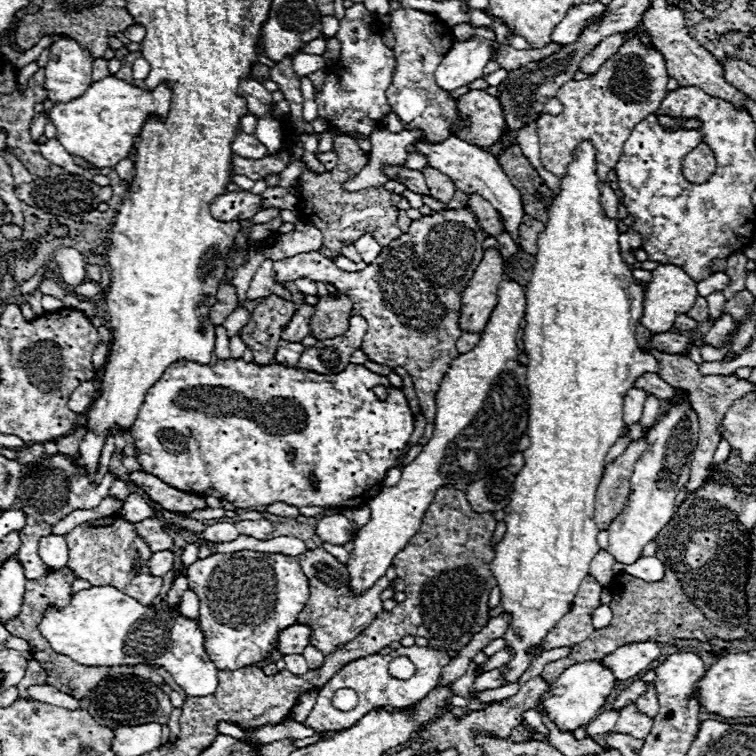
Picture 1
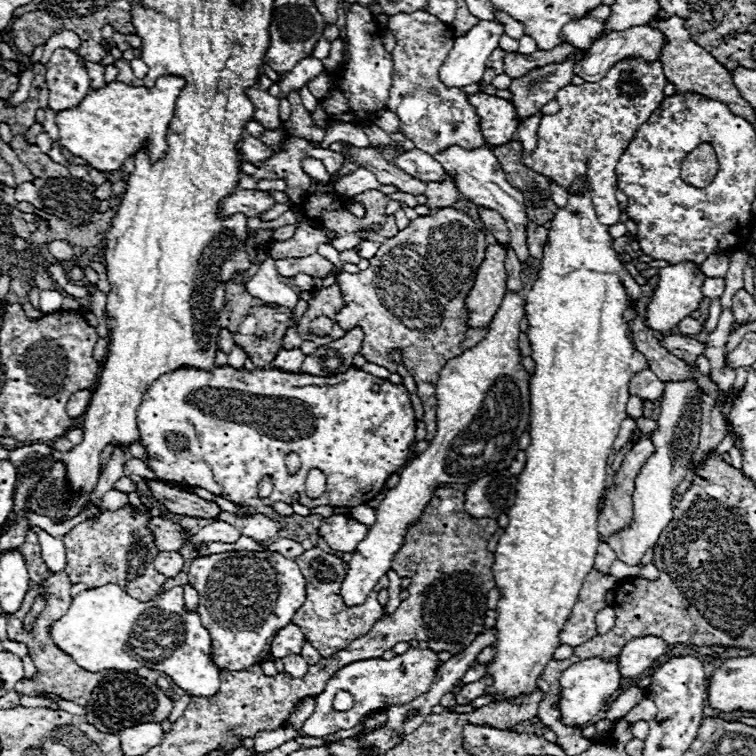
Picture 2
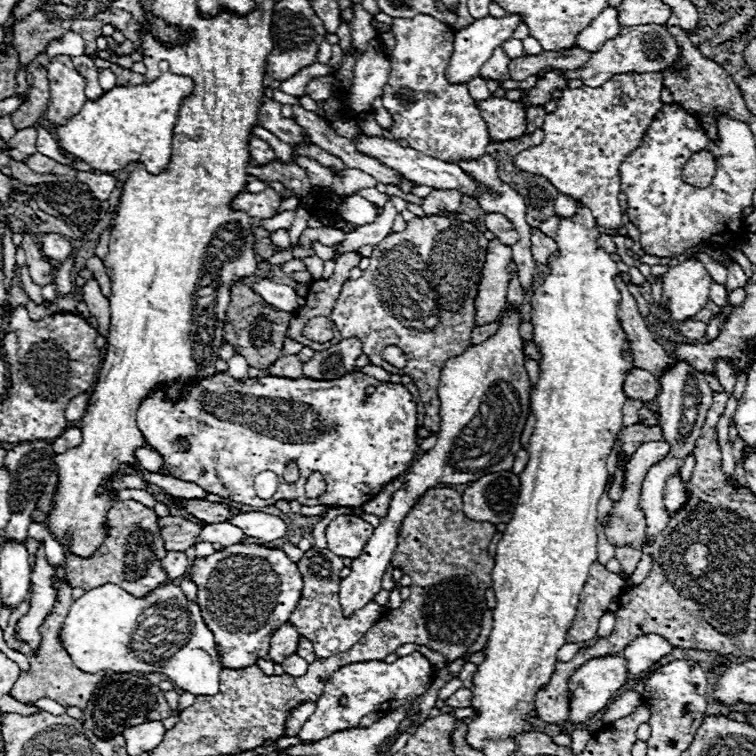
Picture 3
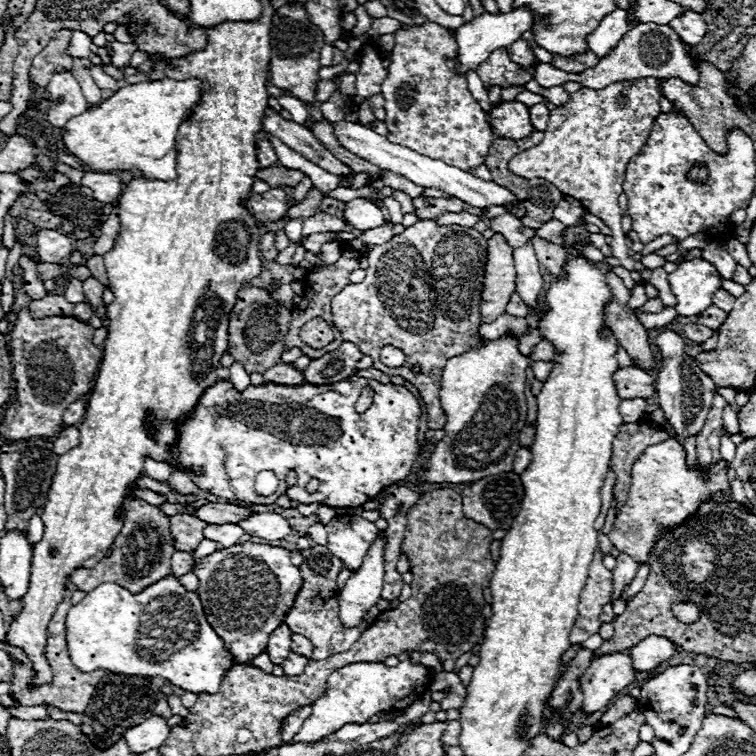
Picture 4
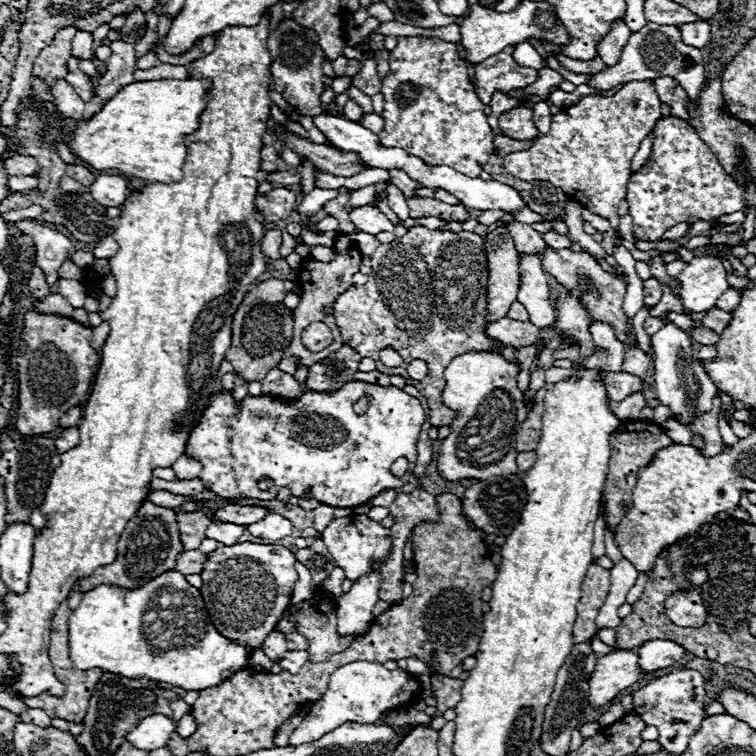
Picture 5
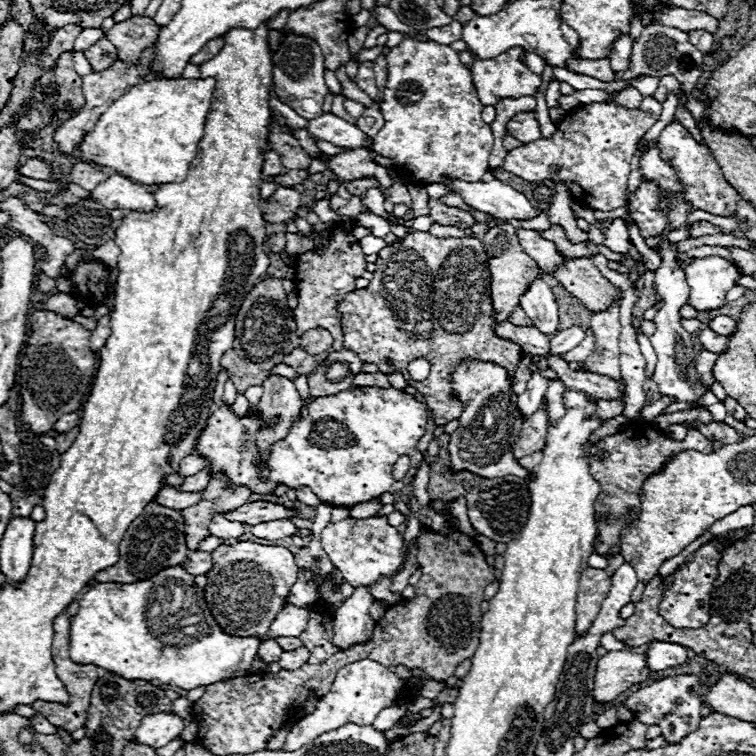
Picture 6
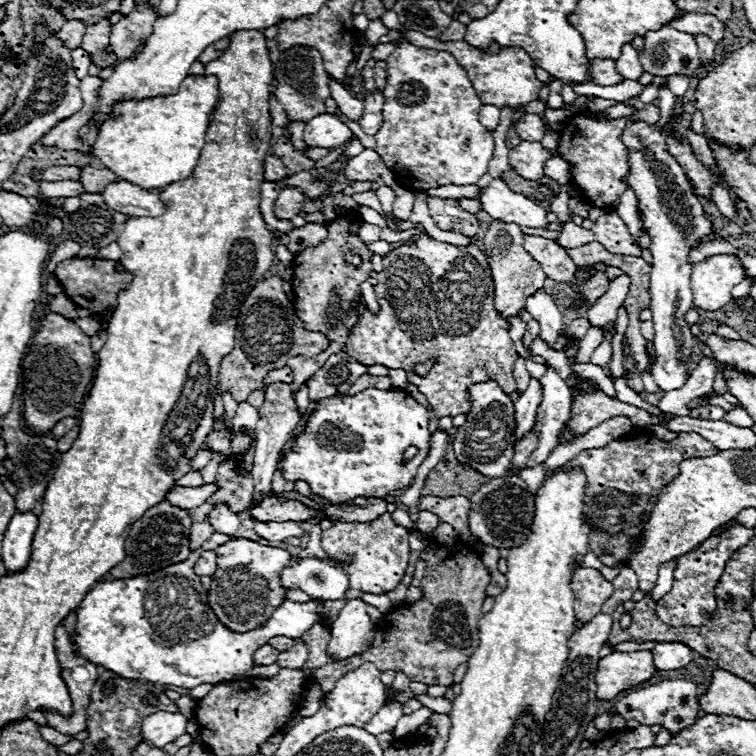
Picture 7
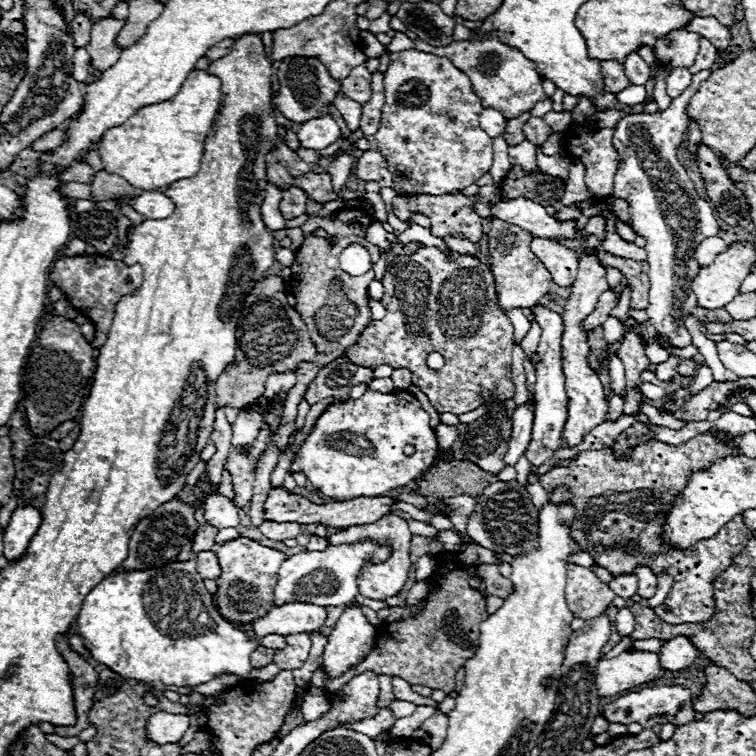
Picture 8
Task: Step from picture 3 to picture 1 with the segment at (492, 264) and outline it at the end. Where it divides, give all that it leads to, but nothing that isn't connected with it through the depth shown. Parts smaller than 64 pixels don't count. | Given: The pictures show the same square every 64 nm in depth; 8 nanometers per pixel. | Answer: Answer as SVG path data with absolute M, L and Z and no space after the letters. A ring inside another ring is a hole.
M488 248L462 296L460 326L464 332L482 332L498 304L498 288L504 278L504 262L498 248Z

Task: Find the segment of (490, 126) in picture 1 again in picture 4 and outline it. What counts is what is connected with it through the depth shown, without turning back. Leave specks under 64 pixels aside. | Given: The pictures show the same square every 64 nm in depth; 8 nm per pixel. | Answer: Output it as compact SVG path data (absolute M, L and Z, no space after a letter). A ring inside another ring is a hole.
M504 102L498 108L492 108L488 114L492 132L500 138L522 140L534 132L530 122L530 110L520 102Z

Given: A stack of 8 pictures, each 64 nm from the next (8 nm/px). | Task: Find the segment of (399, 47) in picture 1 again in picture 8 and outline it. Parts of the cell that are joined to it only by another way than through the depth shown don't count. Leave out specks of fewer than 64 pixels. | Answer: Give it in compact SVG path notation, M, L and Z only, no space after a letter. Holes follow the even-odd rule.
M404 50L394 52L390 66L384 72L384 94L386 104L382 108L380 128L376 132L378 150L386 156L396 184L392 186L398 196L446 196L460 192L474 184L492 166L492 138L480 128L480 98L474 94L472 84L466 74L462 74L448 58L438 58L434 54Z

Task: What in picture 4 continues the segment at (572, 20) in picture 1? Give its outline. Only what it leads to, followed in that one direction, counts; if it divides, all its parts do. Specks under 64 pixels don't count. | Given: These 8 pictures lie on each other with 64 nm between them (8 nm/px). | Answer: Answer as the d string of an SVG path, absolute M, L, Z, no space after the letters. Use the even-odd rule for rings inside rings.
M616 10L610 16L606 16L600 26L596 28L596 32L592 36L588 36L588 46L592 52L596 52L596 56L606 56L608 52L612 52L612 48L622 40L624 32L628 32L628 24L626 24L626 10Z

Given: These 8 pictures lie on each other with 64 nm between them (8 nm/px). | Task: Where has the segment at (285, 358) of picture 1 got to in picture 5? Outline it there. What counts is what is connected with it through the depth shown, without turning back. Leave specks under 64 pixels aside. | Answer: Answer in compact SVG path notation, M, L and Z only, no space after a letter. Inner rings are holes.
M278 368L270 370L268 376L260 384L262 384L264 394L280 396L282 400L288 400L288 402L296 402L300 398L300 386L294 380L294 376L286 374L286 372L280 372Z

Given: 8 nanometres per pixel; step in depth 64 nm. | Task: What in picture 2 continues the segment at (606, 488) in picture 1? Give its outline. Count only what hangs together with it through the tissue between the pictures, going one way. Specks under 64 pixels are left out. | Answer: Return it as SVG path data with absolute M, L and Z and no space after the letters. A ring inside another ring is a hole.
M642 438L640 442L636 442L628 450L628 454L622 462L622 468L616 472L614 484L608 490L606 508L598 516L598 532L604 538L620 532L620 528L624 528L632 522L632 518L634 518L634 510L632 510L632 506L634 506L634 500L632 500L634 482L636 482L636 476L640 474L640 466L654 452L656 452L654 444L648 438Z

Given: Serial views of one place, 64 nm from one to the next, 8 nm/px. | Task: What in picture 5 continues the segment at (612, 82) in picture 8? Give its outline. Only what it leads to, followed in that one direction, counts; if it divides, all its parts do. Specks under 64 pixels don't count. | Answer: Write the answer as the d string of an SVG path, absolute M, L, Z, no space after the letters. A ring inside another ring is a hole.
M564 56L564 68L568 68L570 72L576 72L576 74L592 74L592 72L602 72L606 68L606 64L600 58L596 58L596 60L574 60L574 58Z

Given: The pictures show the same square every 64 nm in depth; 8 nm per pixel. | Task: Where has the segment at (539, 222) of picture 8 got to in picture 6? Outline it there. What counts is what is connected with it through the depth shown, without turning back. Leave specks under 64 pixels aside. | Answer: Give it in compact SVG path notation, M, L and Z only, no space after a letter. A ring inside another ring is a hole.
M496 178L492 182L446 180L444 184L452 184L472 208L482 210L498 220L532 220L542 214L542 210L534 208L524 194Z

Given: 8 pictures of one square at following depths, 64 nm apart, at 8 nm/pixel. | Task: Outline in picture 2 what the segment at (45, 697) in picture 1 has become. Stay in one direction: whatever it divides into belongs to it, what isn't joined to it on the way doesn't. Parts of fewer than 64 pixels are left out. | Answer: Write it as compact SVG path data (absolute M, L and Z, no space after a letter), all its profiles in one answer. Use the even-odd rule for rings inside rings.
M44 694L44 696L50 696L62 710L66 710L66 712L72 712L72 714L78 714L78 716L82 716L84 714L84 708L82 706L78 706L78 704L74 704L74 702L68 702L68 700L62 700L62 698L56 698L56 696L52 696L52 694Z

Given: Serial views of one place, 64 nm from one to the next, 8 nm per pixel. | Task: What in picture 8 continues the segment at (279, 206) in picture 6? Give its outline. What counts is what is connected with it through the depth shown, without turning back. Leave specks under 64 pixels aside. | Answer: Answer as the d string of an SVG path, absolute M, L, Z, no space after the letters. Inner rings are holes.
M296 186L288 188L282 192L282 202L280 202L280 212L286 220L298 218L302 214L306 214L306 204L308 204L308 194Z

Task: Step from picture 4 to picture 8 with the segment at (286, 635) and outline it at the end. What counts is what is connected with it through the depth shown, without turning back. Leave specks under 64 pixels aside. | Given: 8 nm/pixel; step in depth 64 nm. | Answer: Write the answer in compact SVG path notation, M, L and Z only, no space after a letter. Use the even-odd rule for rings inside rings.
M260 646L260 648L256 648L256 650L252 652L250 664L252 664L252 668L264 668L266 664L272 662L272 658L274 658L274 650Z

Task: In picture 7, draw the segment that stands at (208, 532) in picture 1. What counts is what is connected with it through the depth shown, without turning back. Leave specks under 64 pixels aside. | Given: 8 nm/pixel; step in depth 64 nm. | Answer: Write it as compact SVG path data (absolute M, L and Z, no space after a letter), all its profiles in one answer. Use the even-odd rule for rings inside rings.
M216 504L214 510L208 514L208 522L212 524L214 532L222 532L222 534L236 534L240 526L238 514L232 512L226 504Z

